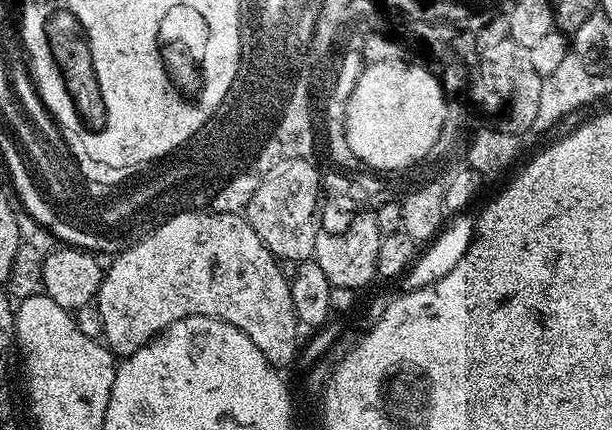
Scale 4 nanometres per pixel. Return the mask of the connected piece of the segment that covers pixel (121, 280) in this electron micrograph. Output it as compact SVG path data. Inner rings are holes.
M228 213L220 215L218 219L203 219L200 215L190 215L183 219L175 219L167 227L162 229L156 227L151 234L143 236L143 240L140 243L134 243L126 251L118 252L112 259L115 260L112 261L111 268L109 266L106 268L103 284L99 286L97 306L103 322L102 338L105 340L106 346L116 356L126 357L132 355L134 351L151 342L159 332L164 331L169 325L181 321L187 315L214 315L215 318L225 321L237 329L241 329L241 333L245 333L249 337L249 341L253 341L253 345L257 345L257 349L261 349L261 353L271 362L272 367L284 369L283 367L289 366L291 362L292 364L296 362L297 352L301 347L301 340L299 341L301 324L295 318L291 284L288 279L281 277L281 271L278 269L279 260L272 255L271 250L261 241L261 237L257 237L257 233L253 233L253 229L242 214Z

